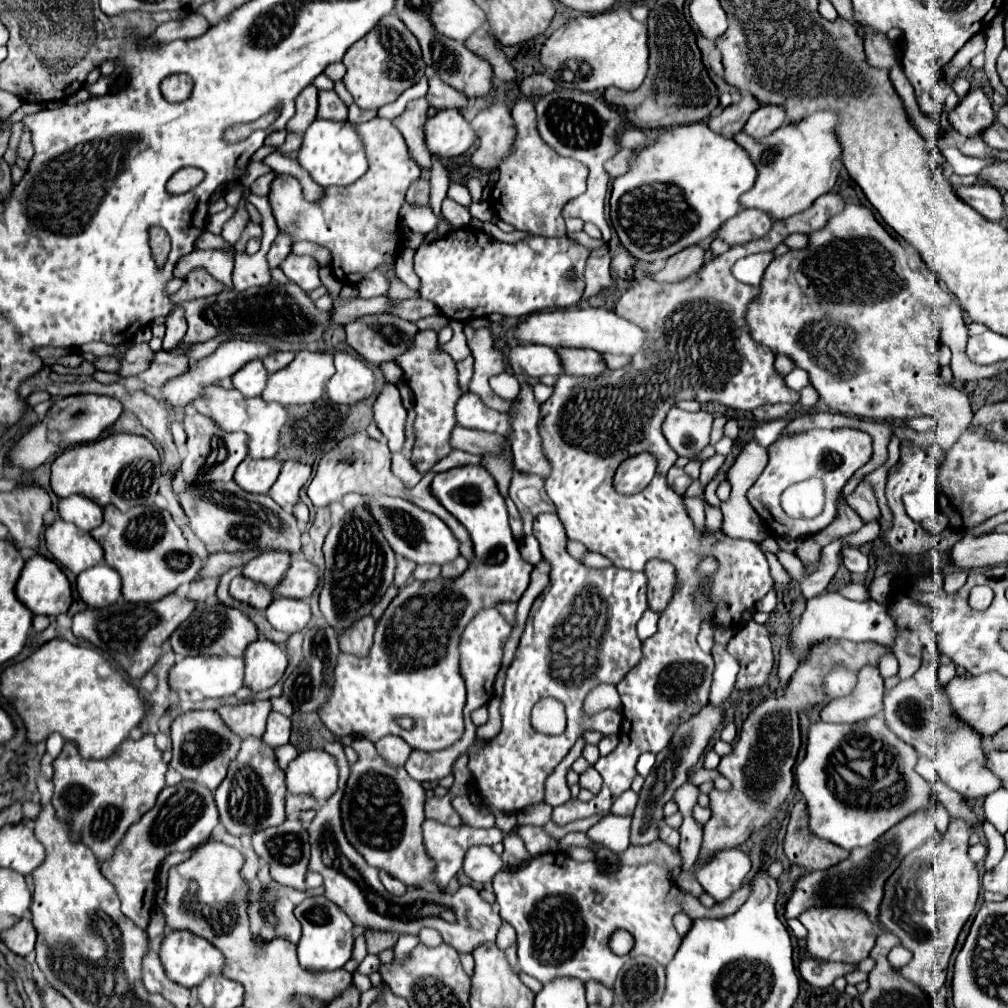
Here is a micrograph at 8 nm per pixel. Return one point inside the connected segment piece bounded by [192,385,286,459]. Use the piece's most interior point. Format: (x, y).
(261, 421)

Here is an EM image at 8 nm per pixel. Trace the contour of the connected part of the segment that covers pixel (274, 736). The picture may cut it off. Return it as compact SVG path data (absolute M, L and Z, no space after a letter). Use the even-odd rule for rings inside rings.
M272 711L268 715L268 725L264 731L264 743L270 745L272 749L286 745L290 737L290 717L284 717L282 713Z

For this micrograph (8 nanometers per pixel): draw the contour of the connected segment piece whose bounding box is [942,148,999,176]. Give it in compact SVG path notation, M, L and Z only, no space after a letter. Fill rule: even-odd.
M957 148L951 149L948 151L948 153L942 154L952 173L958 175L978 176L983 168L999 160L996 157L988 157L984 159L967 157L963 155Z

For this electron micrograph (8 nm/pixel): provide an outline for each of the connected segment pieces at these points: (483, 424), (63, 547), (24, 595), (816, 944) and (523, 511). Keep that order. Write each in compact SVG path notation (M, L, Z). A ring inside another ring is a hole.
M464 393L456 403L456 425L508 435L510 433L510 417L508 413L496 413L488 409L474 393Z
M56 519L46 529L44 543L50 555L74 575L102 561L102 547L94 541L94 537L62 519Z
M34 555L26 561L16 583L16 597L34 615L46 617L66 613L72 605L72 591L66 575L54 561L42 555Z
M816 907L800 915L800 921L808 929L808 951L814 959L840 961L840 963L860 963L870 955L876 937L880 935L880 925L876 925L862 909L848 907Z
M514 471L510 485L510 499L514 501L523 521L524 535L531 535L533 522L541 513L556 513L554 503L546 495L544 479L538 475L524 475Z

